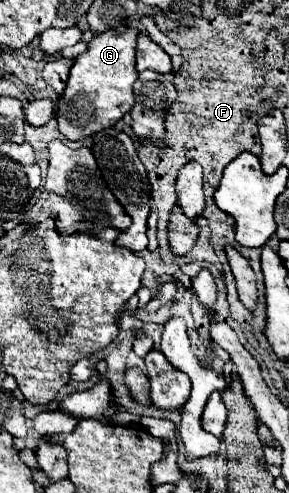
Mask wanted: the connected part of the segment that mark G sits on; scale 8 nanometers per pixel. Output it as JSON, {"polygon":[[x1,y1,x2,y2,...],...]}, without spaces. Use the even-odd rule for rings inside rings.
{"polygon":[[117,27,95,35,89,41,85,53,77,55,67,79,67,87,59,97,59,131,71,139,79,141,101,129,115,125,135,103,133,83,137,79,135,69,135,41,139,31,135,27]]}

